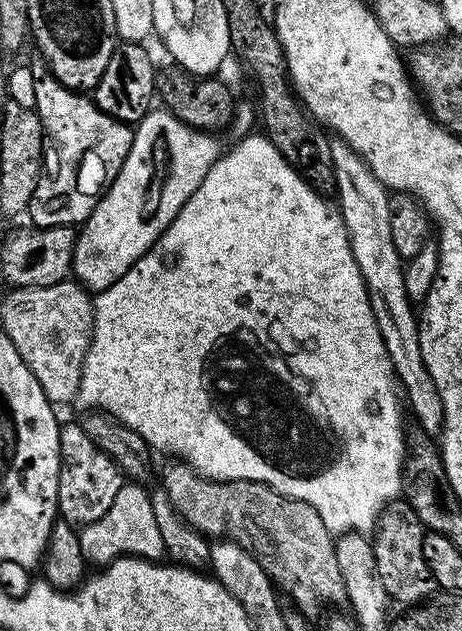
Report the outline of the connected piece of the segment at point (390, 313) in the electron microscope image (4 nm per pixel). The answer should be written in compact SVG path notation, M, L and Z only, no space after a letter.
M341 138L330 141L331 164L333 165L333 185L335 187L335 205L341 215L345 231L349 233L349 243L359 264L359 270L369 290L369 303L377 321L379 332L387 352L393 372L397 375L403 398L409 401L413 414L417 417L416 425L430 436L440 435L445 426L443 400L427 364L423 364L423 348L419 348L419 318L415 313L414 303L405 295L403 276L405 267L395 244L391 240L391 204L390 191L371 172L371 168Z

